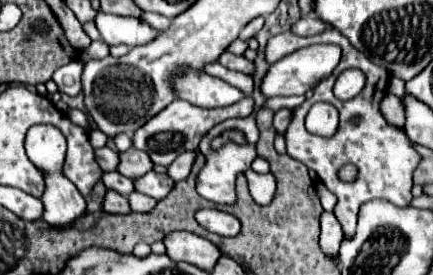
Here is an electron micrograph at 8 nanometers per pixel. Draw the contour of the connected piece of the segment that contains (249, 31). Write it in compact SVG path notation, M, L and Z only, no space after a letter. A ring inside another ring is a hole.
M257 17L254 19L254 21L250 21L248 25L246 25L240 35L239 39L242 39L244 41L248 41L248 39L255 36L255 34L262 29L264 25L264 17Z

